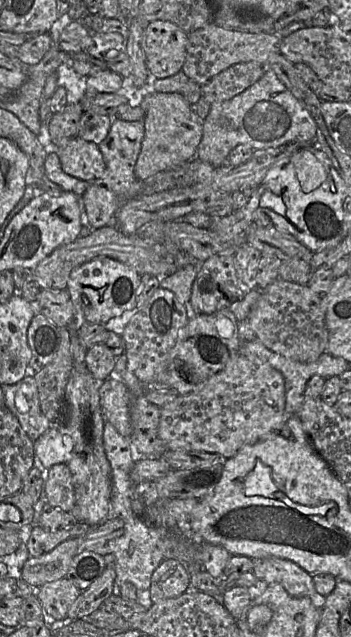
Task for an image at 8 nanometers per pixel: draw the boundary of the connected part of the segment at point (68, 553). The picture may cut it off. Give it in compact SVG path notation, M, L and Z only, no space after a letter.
M81 538L67 539L39 557L30 557L22 567L21 577L34 588L65 578L73 558L82 551Z

